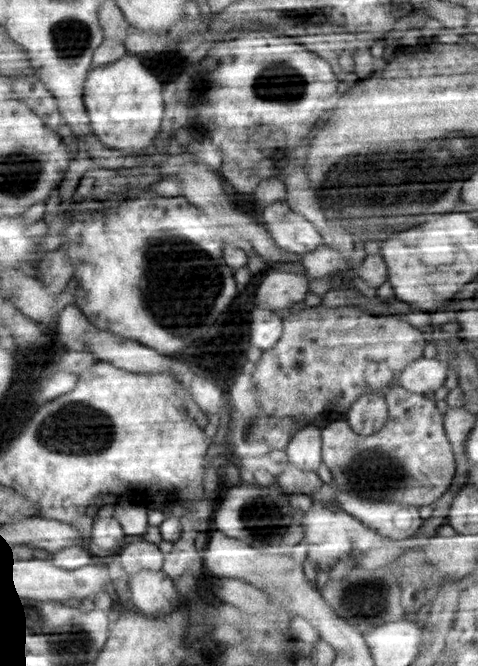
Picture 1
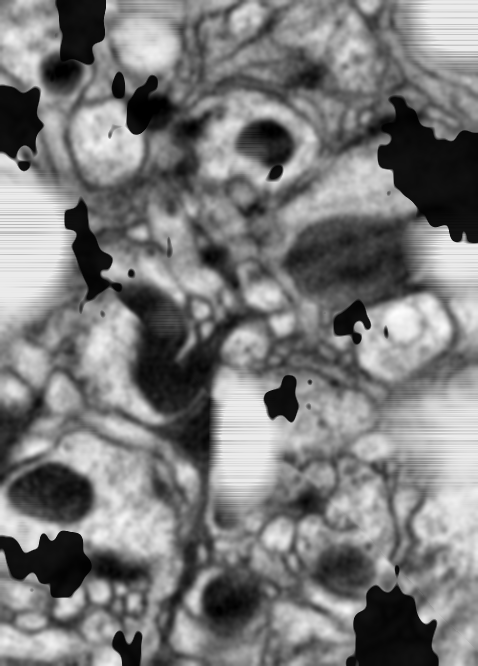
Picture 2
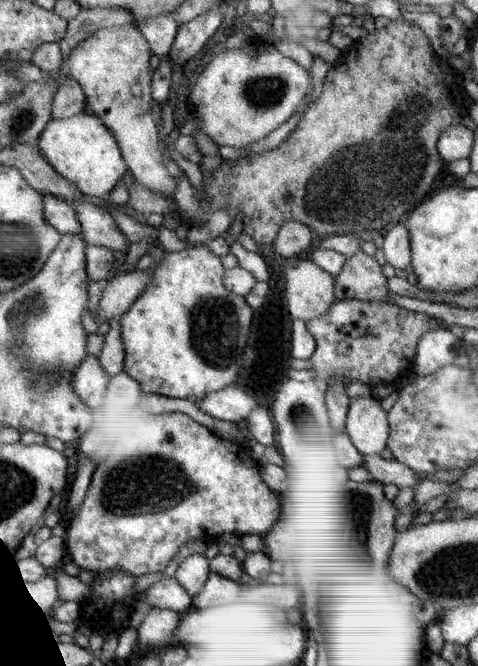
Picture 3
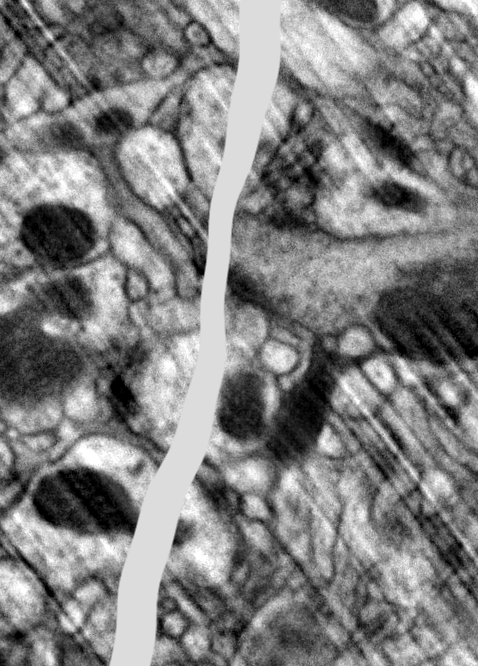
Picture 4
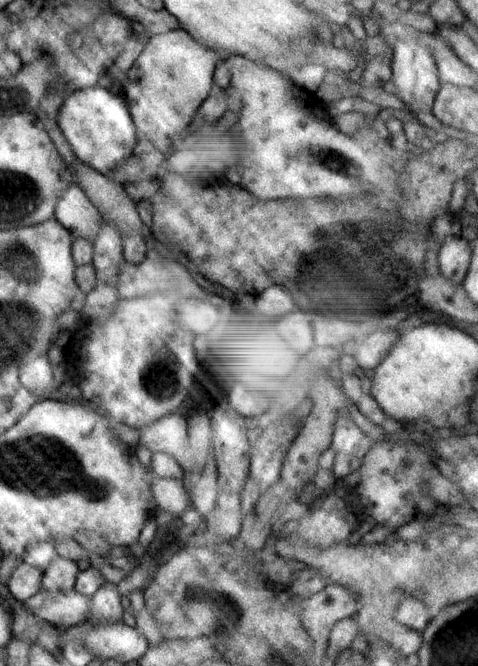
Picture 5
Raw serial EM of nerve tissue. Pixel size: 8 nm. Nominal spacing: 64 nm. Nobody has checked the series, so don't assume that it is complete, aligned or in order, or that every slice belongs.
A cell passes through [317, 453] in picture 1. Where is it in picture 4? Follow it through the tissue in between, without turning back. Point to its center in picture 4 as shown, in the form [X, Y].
[364, 546]

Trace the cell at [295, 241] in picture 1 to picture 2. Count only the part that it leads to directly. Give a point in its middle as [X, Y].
[263, 297]

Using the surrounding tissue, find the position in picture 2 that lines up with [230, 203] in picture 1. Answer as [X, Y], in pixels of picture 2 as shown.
[202, 255]

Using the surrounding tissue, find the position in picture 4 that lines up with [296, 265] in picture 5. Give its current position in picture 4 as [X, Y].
[377, 305]

